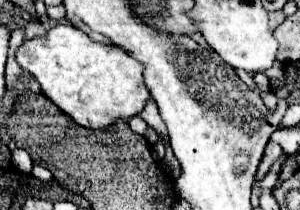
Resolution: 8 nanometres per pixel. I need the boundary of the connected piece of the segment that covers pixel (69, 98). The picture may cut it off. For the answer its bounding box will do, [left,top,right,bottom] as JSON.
[16,24,148,128]

